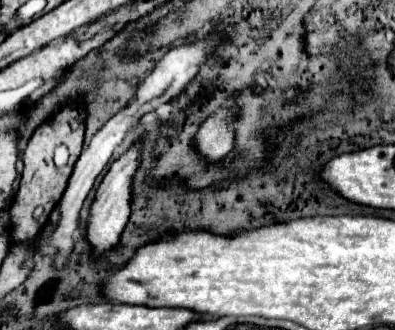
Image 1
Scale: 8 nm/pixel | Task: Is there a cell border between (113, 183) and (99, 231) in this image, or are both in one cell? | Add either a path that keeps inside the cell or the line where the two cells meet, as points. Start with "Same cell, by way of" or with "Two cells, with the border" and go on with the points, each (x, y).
Same cell, by way of (107, 206), (99, 228)

